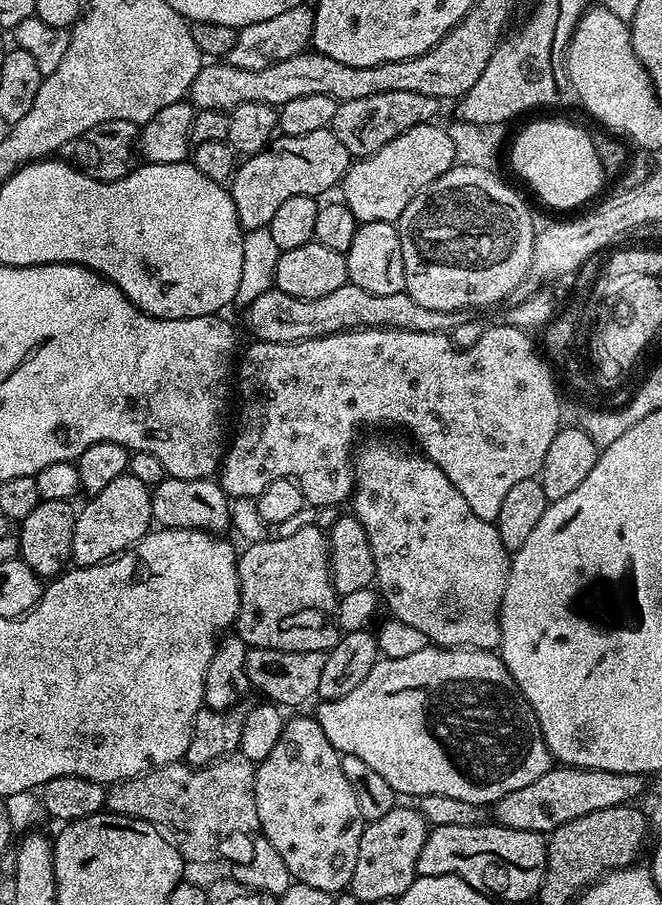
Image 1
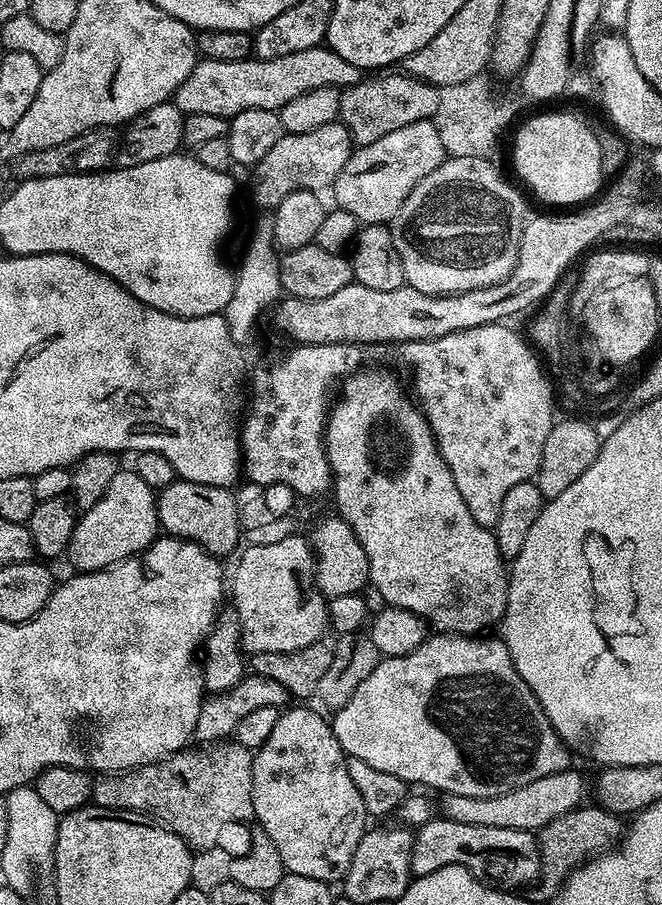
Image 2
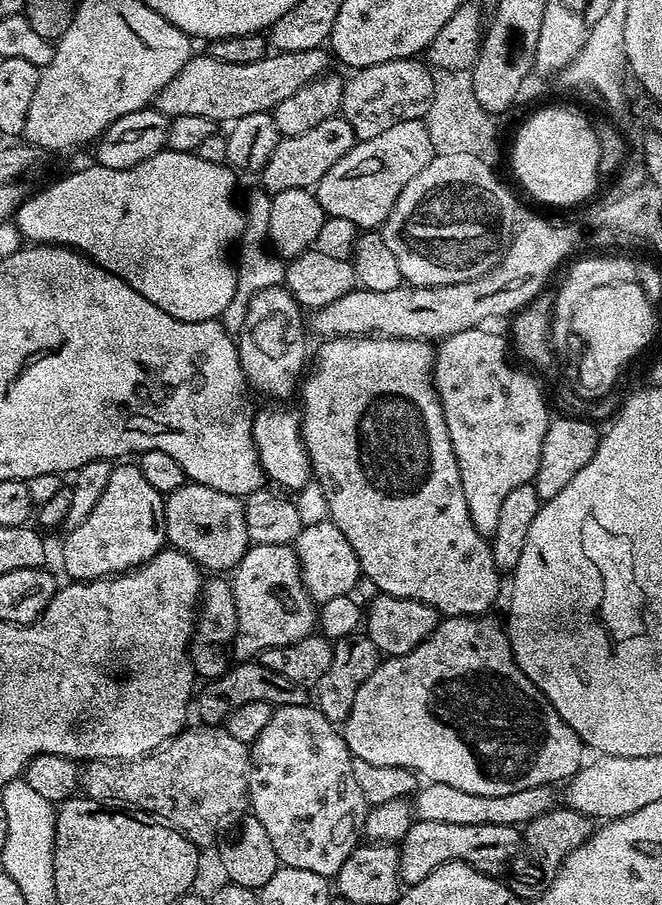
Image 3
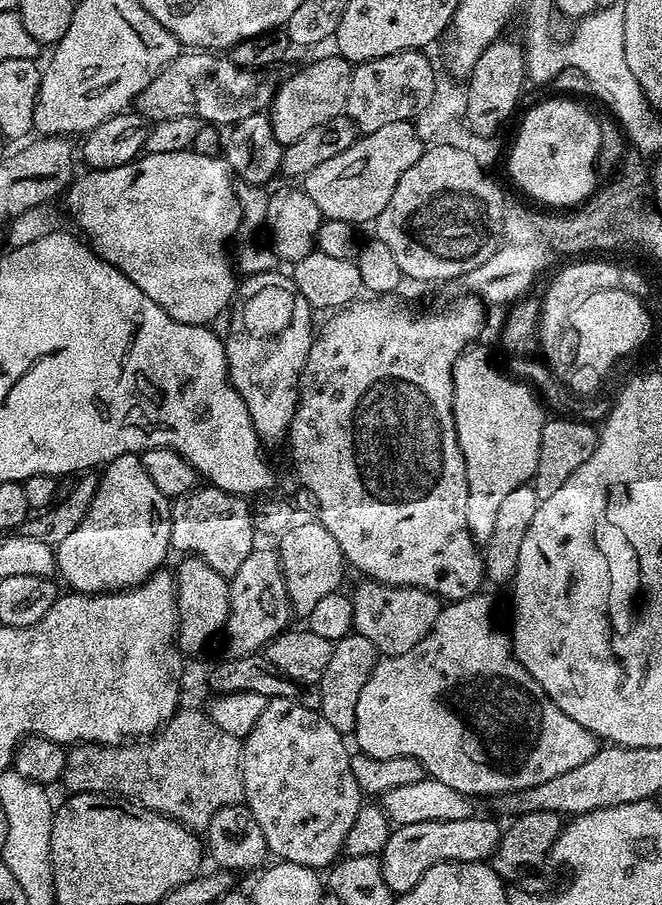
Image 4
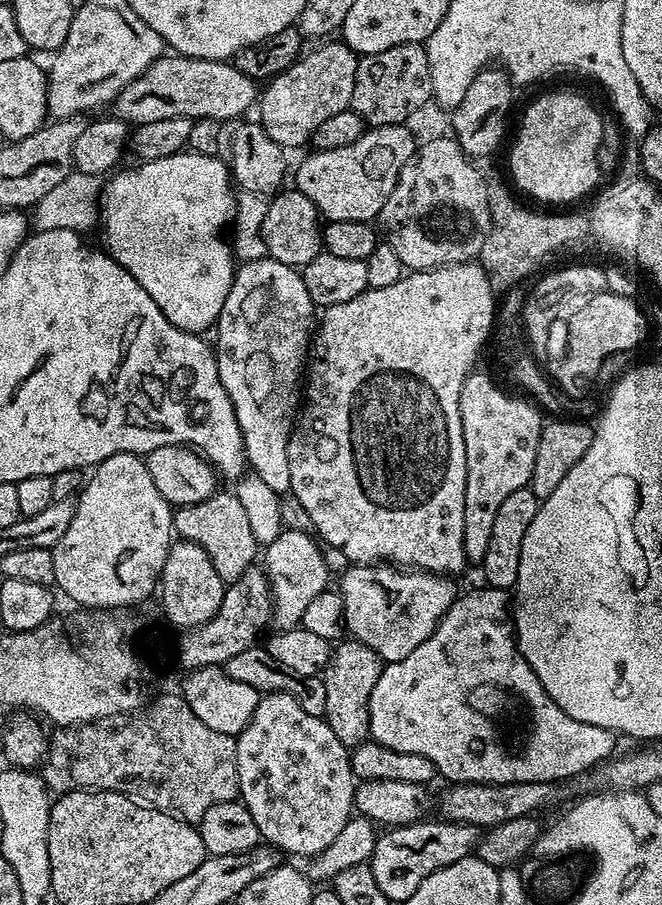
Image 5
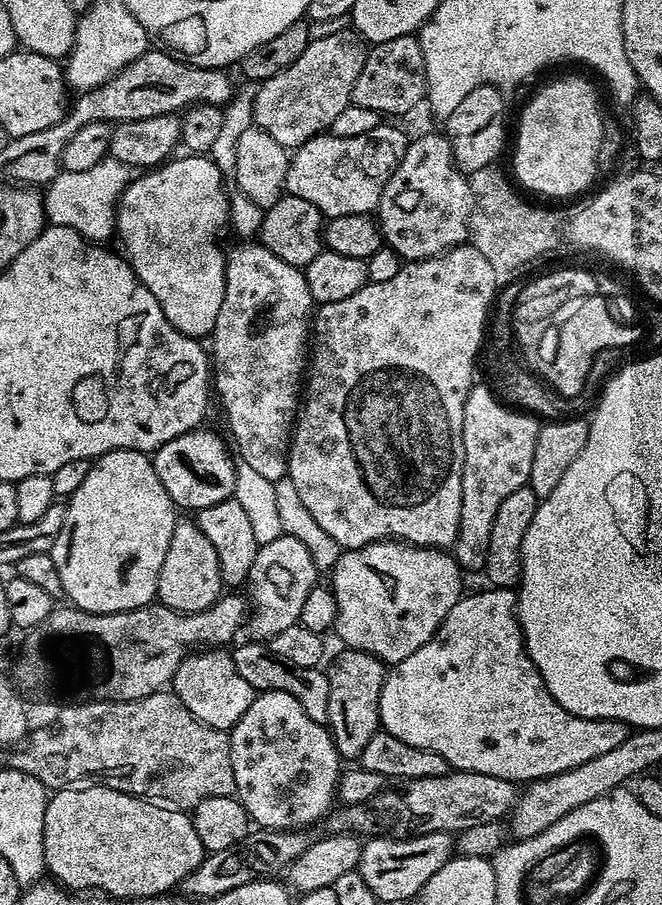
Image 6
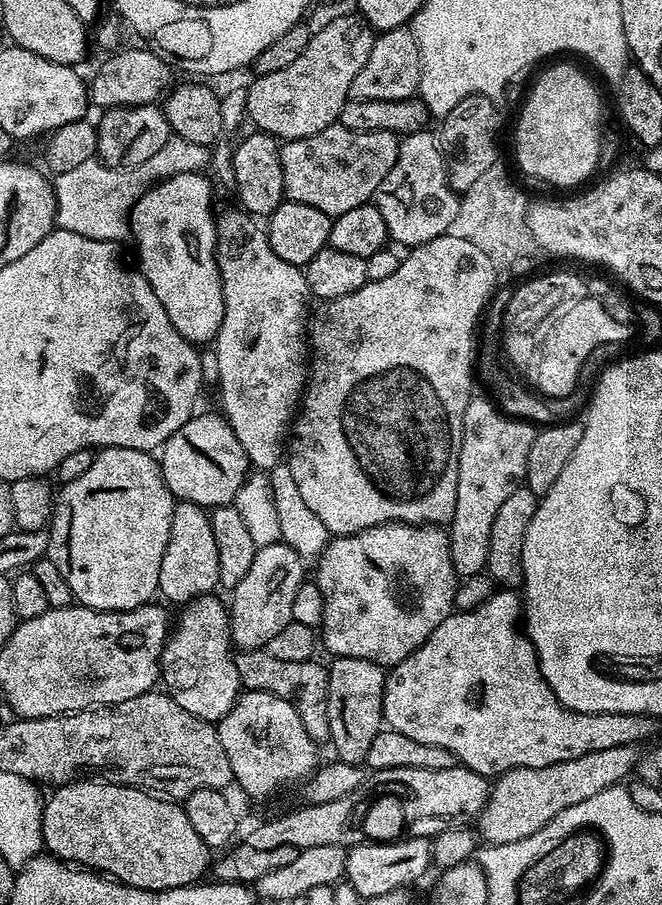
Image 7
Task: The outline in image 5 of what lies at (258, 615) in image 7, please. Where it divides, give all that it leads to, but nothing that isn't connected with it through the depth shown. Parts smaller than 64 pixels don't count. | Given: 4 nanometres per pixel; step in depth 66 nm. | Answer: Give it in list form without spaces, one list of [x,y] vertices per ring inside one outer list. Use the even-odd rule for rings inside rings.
[[[288,528],[280,532],[278,538],[274,538],[274,542],[270,542],[263,549],[262,571],[268,577],[268,584],[272,588],[272,624],[277,629],[297,627],[302,614],[306,614],[308,603],[329,587],[330,573],[325,549],[311,531]]]

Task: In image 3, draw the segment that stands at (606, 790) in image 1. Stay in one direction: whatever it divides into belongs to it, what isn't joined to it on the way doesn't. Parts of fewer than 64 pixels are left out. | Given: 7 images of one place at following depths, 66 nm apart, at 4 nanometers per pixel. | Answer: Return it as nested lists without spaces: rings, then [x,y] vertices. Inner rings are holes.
[[[425,783],[414,796],[414,816],[426,822],[454,822],[454,826],[523,826],[540,814],[546,814],[557,803],[556,796],[547,784],[530,786],[514,794],[470,794],[467,790],[457,790],[455,786]]]

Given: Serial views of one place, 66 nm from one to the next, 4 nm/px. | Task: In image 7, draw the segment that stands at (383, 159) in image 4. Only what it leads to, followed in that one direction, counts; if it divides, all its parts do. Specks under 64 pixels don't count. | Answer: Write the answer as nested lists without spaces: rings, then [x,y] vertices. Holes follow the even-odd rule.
[[[338,122],[310,138],[289,140],[280,149],[285,197],[294,202],[306,202],[306,206],[314,206],[333,218],[346,214],[346,210],[354,210],[354,206],[367,204],[375,197],[390,166],[394,166],[400,142],[401,137],[395,132],[355,132],[346,130]]]

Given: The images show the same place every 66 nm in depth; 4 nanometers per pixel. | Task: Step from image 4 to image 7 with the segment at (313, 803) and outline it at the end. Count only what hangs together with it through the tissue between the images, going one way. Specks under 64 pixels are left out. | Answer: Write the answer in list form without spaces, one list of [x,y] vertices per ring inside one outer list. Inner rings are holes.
[[[241,691],[240,699],[232,707],[230,714],[226,714],[216,724],[216,733],[226,750],[226,758],[230,761],[235,787],[240,787],[246,795],[253,796],[256,800],[264,800],[267,796],[274,795],[279,788],[284,788],[287,784],[299,785],[307,781],[318,767],[317,741],[312,740],[310,734],[306,734],[306,726],[302,726],[298,710],[294,710],[294,706],[286,702],[286,698],[278,698],[278,694]]]

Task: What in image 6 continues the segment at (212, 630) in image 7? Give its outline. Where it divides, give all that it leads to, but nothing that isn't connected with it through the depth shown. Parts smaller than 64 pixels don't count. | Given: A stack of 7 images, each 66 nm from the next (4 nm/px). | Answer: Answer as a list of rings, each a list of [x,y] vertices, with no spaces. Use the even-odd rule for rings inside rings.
[[[210,648],[189,655],[180,663],[180,669],[174,674],[170,688],[182,706],[186,706],[186,710],[198,718],[198,722],[219,732],[228,732],[238,722],[238,718],[250,710],[250,702],[254,702],[258,694],[250,682],[238,674],[231,651],[224,648]]]

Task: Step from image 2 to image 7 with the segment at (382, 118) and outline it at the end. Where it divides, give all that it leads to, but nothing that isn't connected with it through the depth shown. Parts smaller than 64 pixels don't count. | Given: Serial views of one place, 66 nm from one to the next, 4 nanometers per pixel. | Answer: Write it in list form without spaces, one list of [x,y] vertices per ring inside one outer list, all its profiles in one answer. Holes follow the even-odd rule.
[[[405,26],[386,30],[376,36],[374,46],[370,46],[370,58],[366,58],[366,63],[362,65],[362,70],[358,70],[354,82],[350,82],[349,97],[362,102],[402,102],[411,100],[419,93],[420,79],[422,78],[422,62],[418,54],[418,42],[414,38],[411,27]]]

